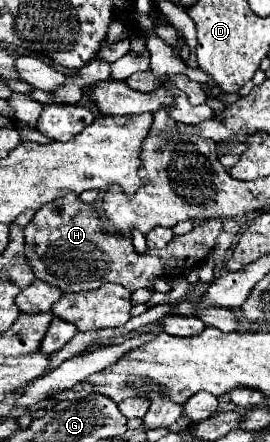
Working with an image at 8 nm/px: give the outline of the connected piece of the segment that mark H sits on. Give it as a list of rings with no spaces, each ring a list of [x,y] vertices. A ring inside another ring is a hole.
[[[66,195],[54,199],[54,203],[46,203],[46,207],[42,207],[24,227],[24,251],[36,279],[56,285],[66,293],[92,291],[102,287],[104,283],[120,283],[128,291],[136,291],[142,287],[152,289],[152,281],[160,275],[182,275],[190,267],[200,265],[216,245],[220,233],[222,219],[210,219],[210,223],[196,223],[190,233],[174,237],[174,243],[170,243],[170,247],[136,253],[132,239],[104,233],[100,215],[94,205],[82,203],[78,195]]]

